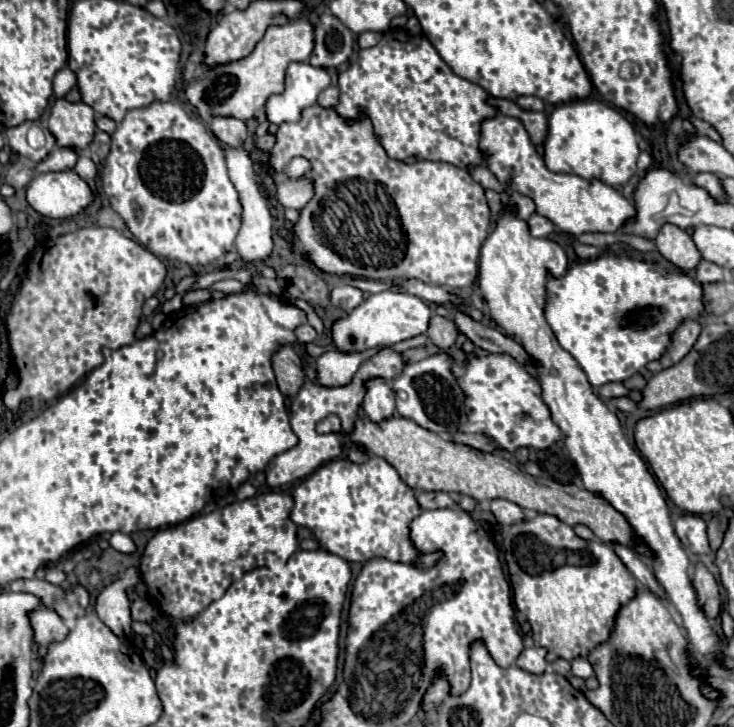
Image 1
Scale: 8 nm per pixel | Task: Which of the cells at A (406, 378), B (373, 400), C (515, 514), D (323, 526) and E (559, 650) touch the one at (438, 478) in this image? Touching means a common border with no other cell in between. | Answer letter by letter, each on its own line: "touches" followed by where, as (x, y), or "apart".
A: touches (422, 426)
B: touches (381, 421)
C: touches (511, 502)
D: touches (395, 470)
E: touches (553, 516)

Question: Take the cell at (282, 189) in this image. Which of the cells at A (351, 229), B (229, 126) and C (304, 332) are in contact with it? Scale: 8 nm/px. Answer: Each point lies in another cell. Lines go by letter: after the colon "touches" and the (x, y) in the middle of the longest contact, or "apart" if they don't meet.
A: touches (312, 192)
B: apart
C: apart

